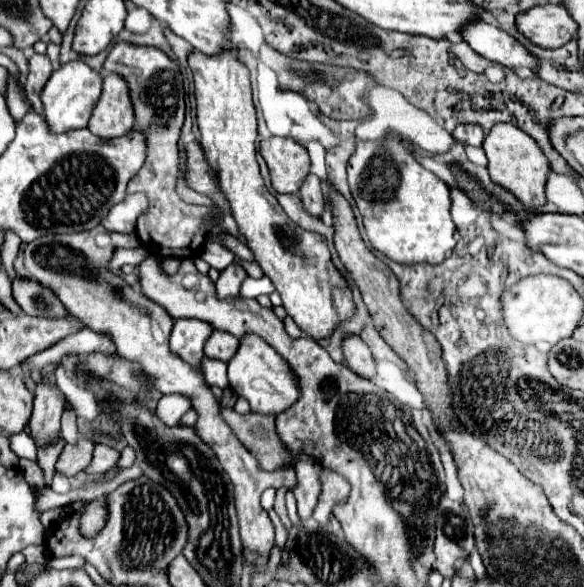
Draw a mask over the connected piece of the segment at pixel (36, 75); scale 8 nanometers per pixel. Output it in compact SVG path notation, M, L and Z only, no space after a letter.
M32 53L32 57L28 59L28 63L30 63L30 73L26 77L24 91L26 91L28 101L36 109L36 113L42 113L42 103L40 103L38 93L42 91L42 85L46 85L46 81L50 79L52 65L50 65L48 55L40 55L40 53Z

